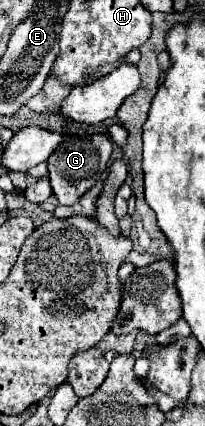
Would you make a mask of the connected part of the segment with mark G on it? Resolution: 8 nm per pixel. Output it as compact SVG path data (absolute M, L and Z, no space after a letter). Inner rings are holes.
M68 134L48 158L48 178L58 202L62 206L72 206L88 188L92 188L92 184L96 184L96 180L100 178L100 172L104 172L104 168L108 166L110 154L112 142L104 134L92 134L86 138Z

